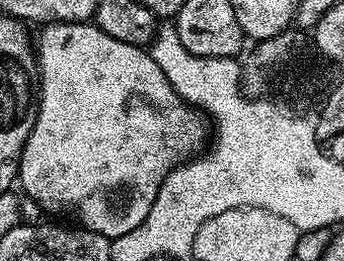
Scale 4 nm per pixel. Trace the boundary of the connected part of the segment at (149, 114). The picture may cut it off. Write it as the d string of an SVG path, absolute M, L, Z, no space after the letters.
M50 22L41 30L44 31L40 34L40 42L38 38L34 46L38 59L36 123L22 148L18 186L21 186L42 209L49 210L52 214L60 214L63 210L69 210L77 218L73 219L81 227L98 232L109 240L118 236L126 236L126 232L140 230L142 220L146 220L158 196L158 188L162 188L168 173L176 166L181 166L184 162L197 157L205 149L210 138L209 123L197 107L189 106L174 92L170 80L166 80L162 68L158 68L158 64L145 47L122 44L122 40L114 40L114 36L106 36L106 32L102 32L97 26L88 22Z

